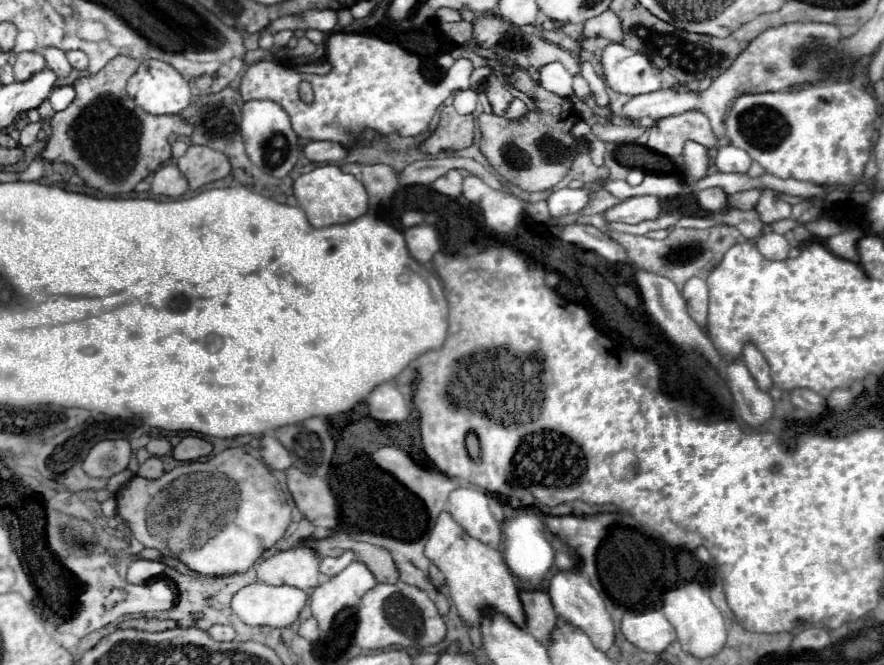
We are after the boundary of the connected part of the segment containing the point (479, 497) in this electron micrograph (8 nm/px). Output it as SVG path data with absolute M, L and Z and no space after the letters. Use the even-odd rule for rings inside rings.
M458 488L450 494L446 510L464 528L464 532L468 532L468 536L490 546L500 546L502 528L488 508L486 492Z

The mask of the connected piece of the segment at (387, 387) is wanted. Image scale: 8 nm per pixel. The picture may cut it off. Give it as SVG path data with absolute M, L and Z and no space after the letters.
M380 384L368 396L370 416L380 422L404 422L410 414L404 404L404 396L398 392L394 384Z

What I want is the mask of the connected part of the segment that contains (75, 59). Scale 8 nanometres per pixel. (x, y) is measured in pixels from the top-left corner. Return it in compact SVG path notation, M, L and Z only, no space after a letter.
M76 50L76 52L68 52L66 56L68 56L68 62L70 62L76 70L86 70L86 66L88 66L88 56L86 56L84 52Z

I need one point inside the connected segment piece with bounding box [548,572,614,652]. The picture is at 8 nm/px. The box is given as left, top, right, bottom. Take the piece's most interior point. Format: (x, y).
(575, 601)

